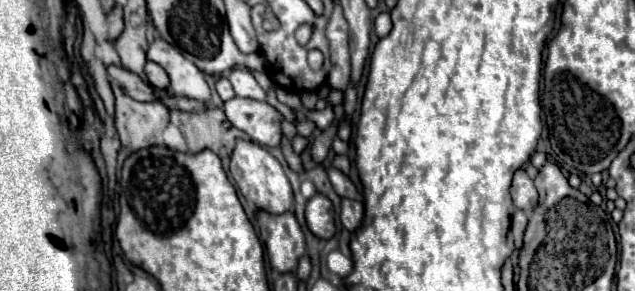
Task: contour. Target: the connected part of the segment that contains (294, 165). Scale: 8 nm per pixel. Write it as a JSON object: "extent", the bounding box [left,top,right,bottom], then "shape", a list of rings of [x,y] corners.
{"extent":[280,141,303,173],"shape":[[[281,141],[280,147],[289,167],[299,173],[303,168],[302,162],[300,156],[293,151],[291,143],[288,141]]]}

